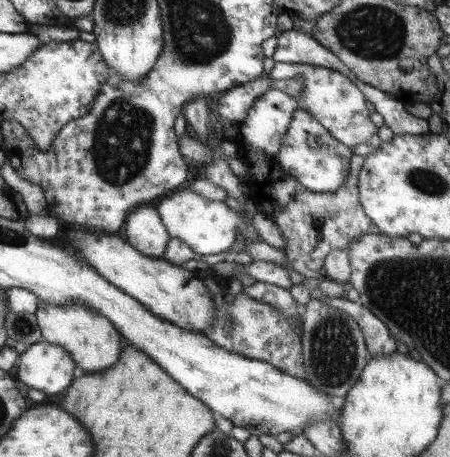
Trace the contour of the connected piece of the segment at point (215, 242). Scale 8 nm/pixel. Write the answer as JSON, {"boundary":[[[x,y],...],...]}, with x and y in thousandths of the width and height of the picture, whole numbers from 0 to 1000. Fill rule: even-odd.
{"boundary":[[[424,411],[391,418],[349,449],[351,468],[369,490],[378,519],[400,523],[438,560],[482,558],[516,549],[522,538],[527,492],[538,484],[536,462],[516,460],[498,440],[462,438]]]}

